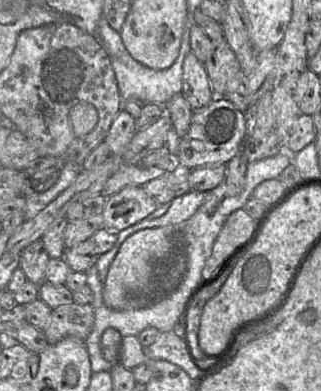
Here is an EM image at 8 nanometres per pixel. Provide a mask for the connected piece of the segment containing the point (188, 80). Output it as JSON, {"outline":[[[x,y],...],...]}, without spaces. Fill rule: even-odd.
{"outline":[[[190,52],[183,62],[183,81],[181,93],[193,110],[208,105],[216,96],[211,88],[204,63]]]}

